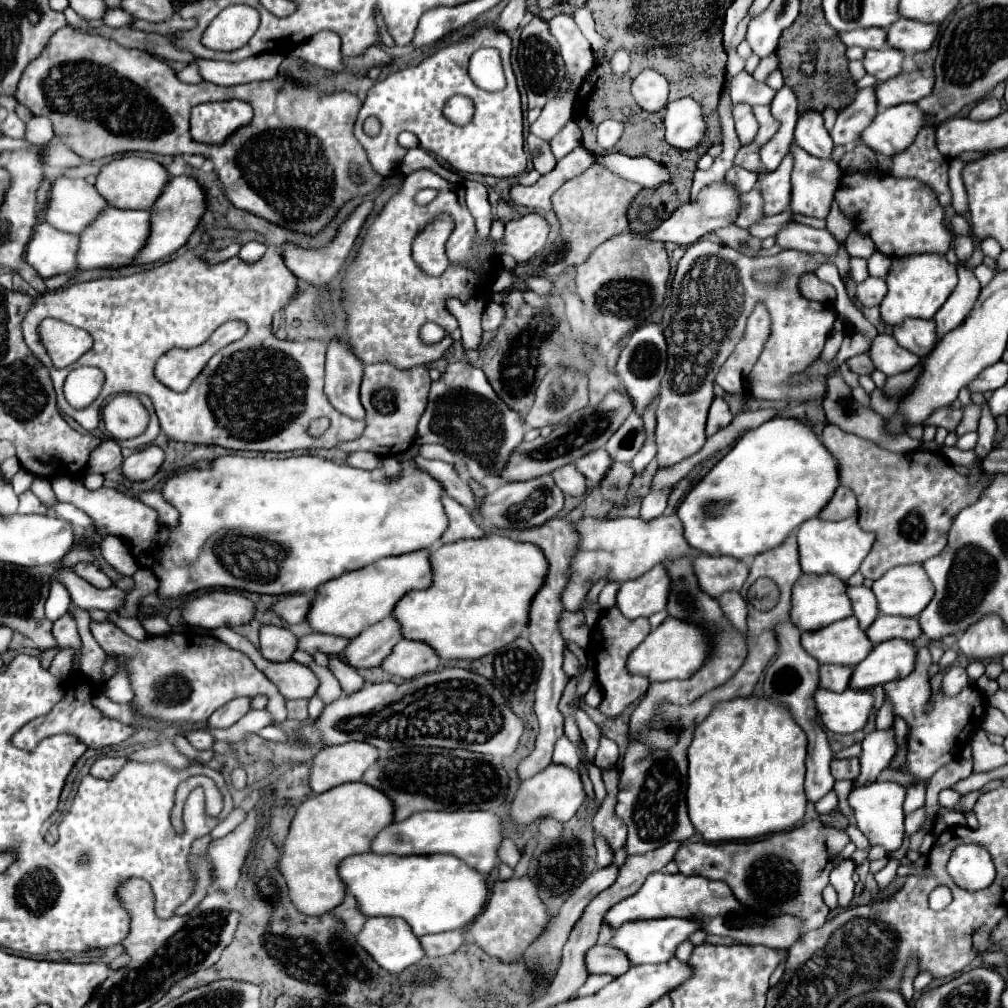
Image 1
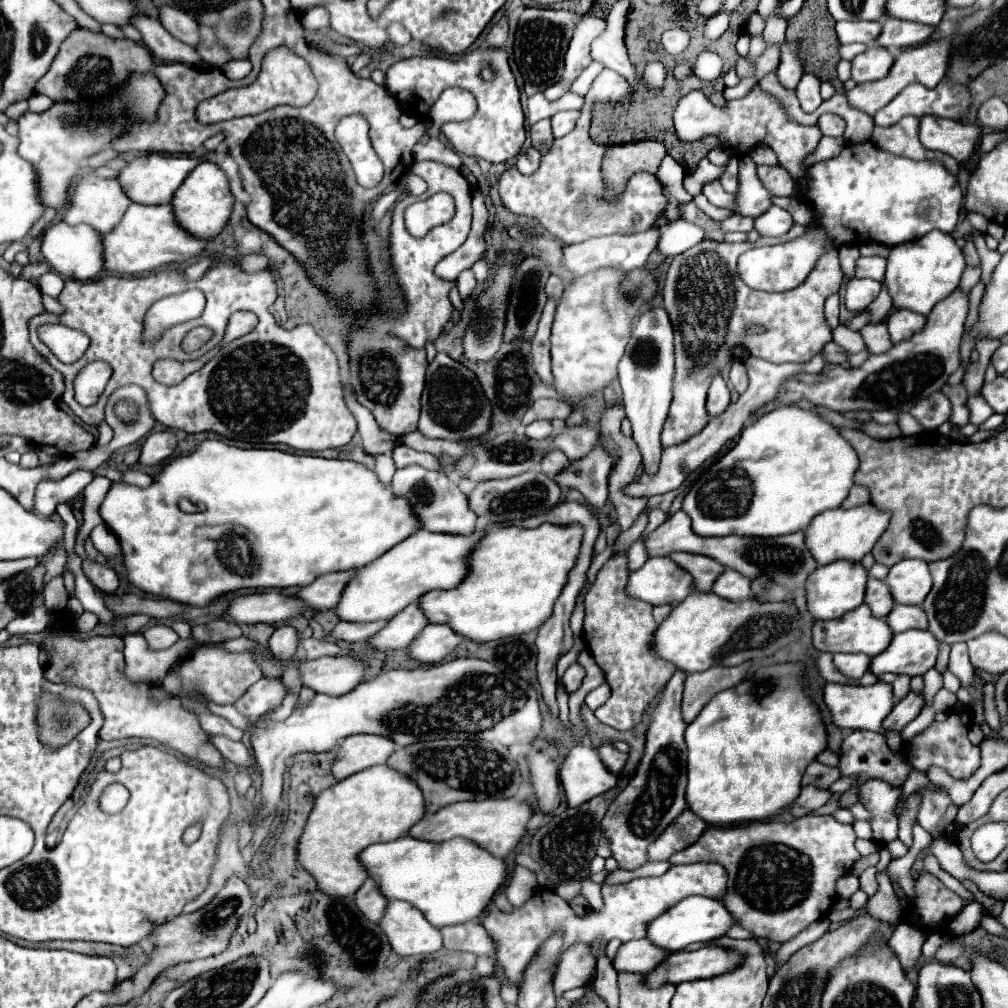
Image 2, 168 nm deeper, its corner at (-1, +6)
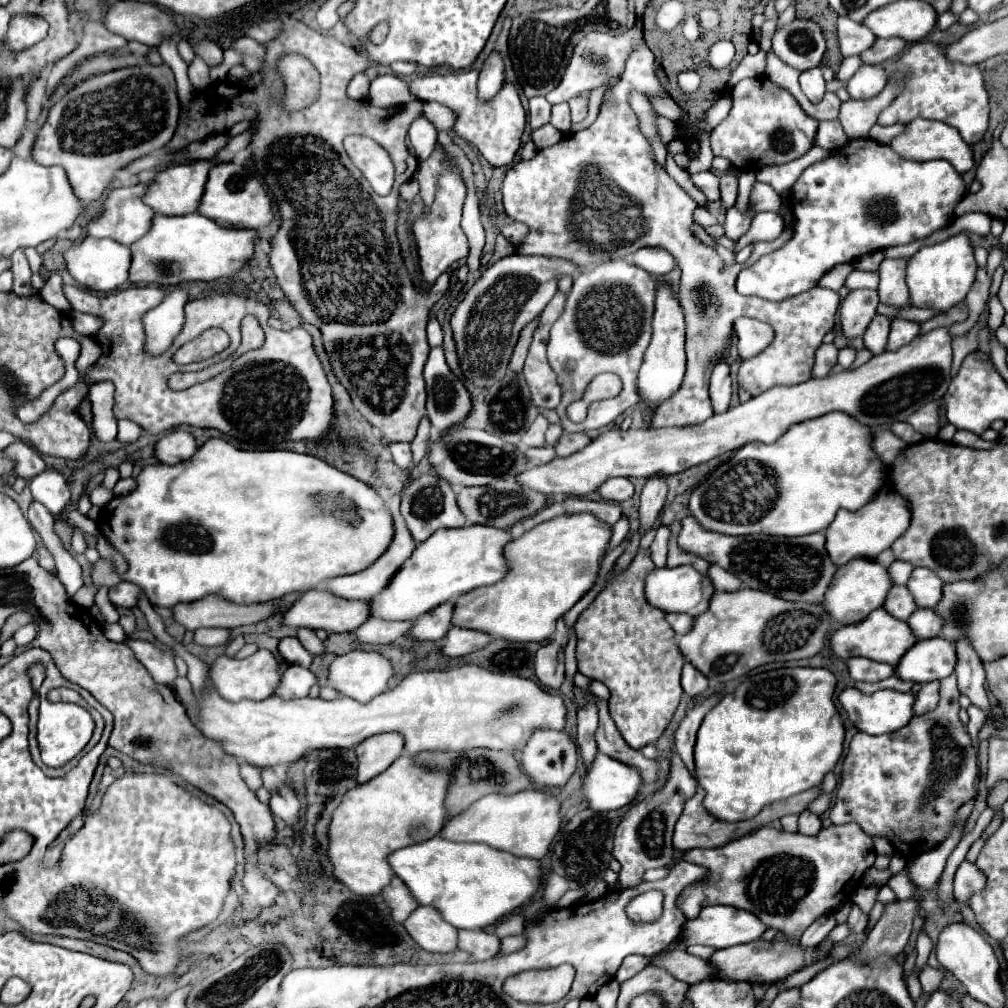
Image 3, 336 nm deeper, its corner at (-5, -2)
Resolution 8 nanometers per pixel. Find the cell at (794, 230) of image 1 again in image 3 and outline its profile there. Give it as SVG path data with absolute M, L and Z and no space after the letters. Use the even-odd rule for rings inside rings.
M761 212L761 214L755 214L749 232L737 240L735 252L739 252L739 250L741 250L743 246L747 246L747 244L773 242L775 238L781 236L783 228L785 228L785 222L783 222L783 218L781 218L779 214L775 214L775 212Z

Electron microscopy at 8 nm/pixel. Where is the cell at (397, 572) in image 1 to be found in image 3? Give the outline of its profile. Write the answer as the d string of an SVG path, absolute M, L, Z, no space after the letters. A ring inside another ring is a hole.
M483 526L443 528L435 532L423 544L417 544L415 552L403 562L403 568L399 568L399 572L395 572L395 576L391 578L391 584L387 584L387 588L375 600L371 600L371 616L379 616L381 620L415 620L417 616L429 612L431 608L443 602L455 600L479 586L489 586L493 582L499 582L505 576L503 546L509 540L511 534L507 530L483 528Z

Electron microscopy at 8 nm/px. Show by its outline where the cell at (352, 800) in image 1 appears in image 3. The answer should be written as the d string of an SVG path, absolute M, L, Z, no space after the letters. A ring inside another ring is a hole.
M403 752L385 772L345 792L327 830L327 858L337 882L357 896L375 896L393 878L387 864L387 856L393 850L425 842L439 834L447 820L443 800L455 758L455 752Z

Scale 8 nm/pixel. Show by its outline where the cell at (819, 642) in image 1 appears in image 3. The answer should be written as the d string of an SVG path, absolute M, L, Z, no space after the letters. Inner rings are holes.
M877 608L865 620L843 626L837 632L833 632L829 638L829 646L835 656L849 656L849 658L853 658L853 656L863 656L863 658L883 656L881 658L883 662L897 664L901 660L901 656L907 652L907 648L913 646L915 640L917 638L911 636L911 630L907 628L907 624L903 620L887 616L887 612L883 612L883 608Z

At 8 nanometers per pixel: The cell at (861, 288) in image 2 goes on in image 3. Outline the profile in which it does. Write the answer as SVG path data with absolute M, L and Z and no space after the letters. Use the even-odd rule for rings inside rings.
M851 290L841 304L841 326L847 338L861 336L877 314L877 290Z

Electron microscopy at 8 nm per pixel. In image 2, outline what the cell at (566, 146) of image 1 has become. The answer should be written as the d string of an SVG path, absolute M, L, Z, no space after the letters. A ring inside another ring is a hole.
M569 110L569 112L557 112L557 114L551 118L553 136L555 136L555 138L561 138L561 136L565 136L567 132L571 132L571 128L575 128L577 118L579 118L579 112L577 112L577 110Z

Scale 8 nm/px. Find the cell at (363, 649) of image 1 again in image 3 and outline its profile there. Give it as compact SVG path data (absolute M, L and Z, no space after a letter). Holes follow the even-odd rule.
M441 604L439 608L433 608L427 612L427 616L419 616L419 620L413 622L409 630L409 638L413 640L441 640L449 626L451 626L451 612L453 604Z

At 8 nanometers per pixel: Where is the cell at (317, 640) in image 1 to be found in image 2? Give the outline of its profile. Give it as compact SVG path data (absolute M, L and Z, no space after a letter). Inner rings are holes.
M341 620L331 636L337 640L347 640L347 642L363 642L373 638L381 628L385 628L387 620L375 620L375 622L345 622Z

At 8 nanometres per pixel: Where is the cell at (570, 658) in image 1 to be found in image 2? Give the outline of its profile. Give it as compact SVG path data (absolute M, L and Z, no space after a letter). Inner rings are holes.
M577 662L571 664L569 670L567 670L565 676L563 676L563 684L565 684L565 688L567 688L567 694L573 694L573 692L581 686L583 678L585 678L585 668L583 668L581 664L577 664Z

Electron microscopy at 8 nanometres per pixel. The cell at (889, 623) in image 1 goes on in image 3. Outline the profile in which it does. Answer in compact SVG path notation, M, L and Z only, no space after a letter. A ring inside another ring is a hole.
M917 608L909 616L907 624L917 638L935 638L941 630L941 618L929 608Z

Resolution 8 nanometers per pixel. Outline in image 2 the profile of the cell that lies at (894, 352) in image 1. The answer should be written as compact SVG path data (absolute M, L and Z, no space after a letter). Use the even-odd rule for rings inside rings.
M885 322L879 324L867 324L861 330L861 336L865 340L865 346L871 354L879 354L879 352L887 352L887 348L891 348L891 340L889 340L889 332L885 328Z

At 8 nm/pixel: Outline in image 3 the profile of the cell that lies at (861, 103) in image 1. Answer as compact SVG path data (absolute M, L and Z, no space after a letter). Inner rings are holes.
M819 122L819 130L815 136L815 144L825 150L843 148L843 144L849 142L849 136L843 132L843 126L839 122Z

